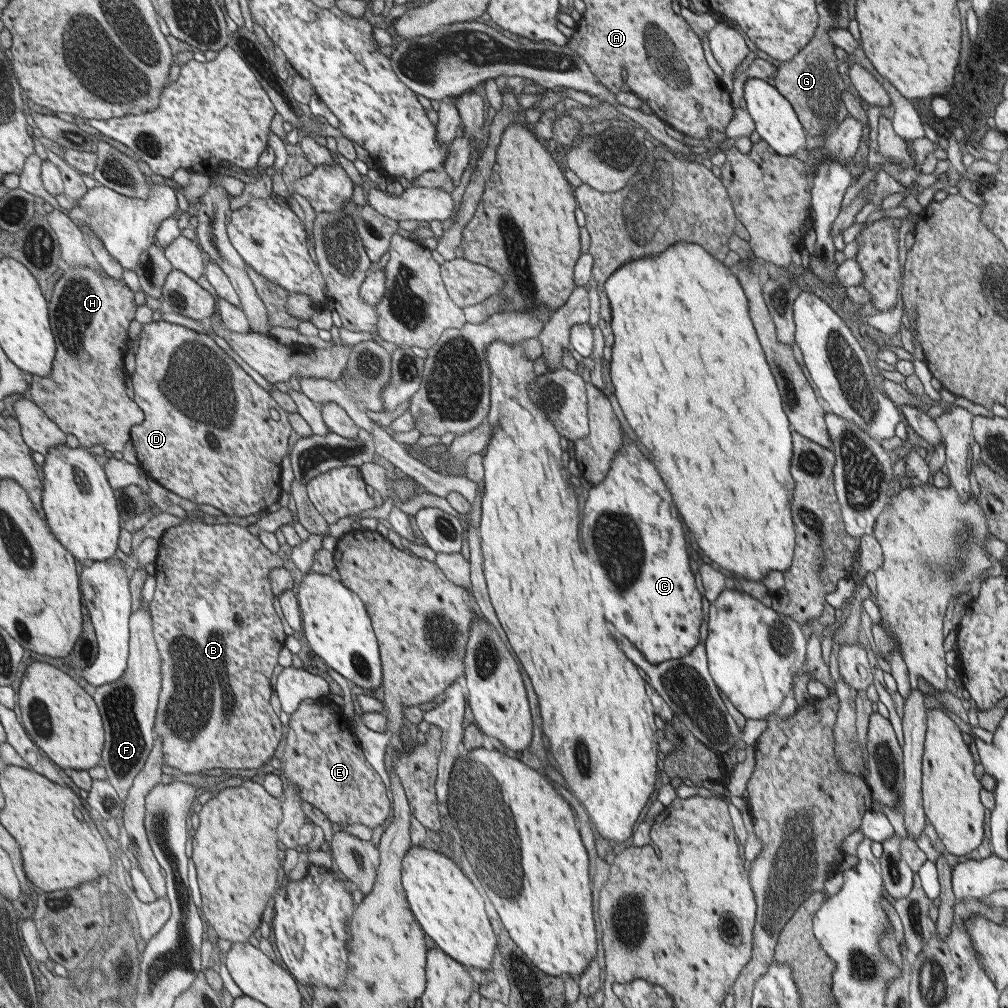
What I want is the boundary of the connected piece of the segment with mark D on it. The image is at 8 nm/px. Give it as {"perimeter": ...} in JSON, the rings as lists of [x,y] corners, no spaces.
{"perimeter":[[[152,321],[147,324],[143,324],[143,329],[140,333],[139,347],[136,358],[136,368],[134,370],[133,382],[135,384],[135,396],[136,403],[140,404],[140,407],[144,409],[146,414],[143,423],[138,424],[132,428],[132,442],[136,450],[137,458],[140,462],[140,466],[145,470],[149,479],[159,481],[159,484],[165,486],[169,491],[175,493],[183,499],[190,500],[197,505],[211,505],[215,509],[221,511],[224,515],[229,517],[247,517],[254,514],[261,515],[264,510],[271,504],[279,502],[281,498],[281,466],[283,466],[283,458],[285,454],[289,452],[289,440],[291,440],[291,434],[293,434],[293,427],[290,423],[290,413],[288,413],[275,399],[271,392],[265,390],[263,386],[259,386],[239,364],[237,360],[233,360],[233,356],[229,356],[229,352],[225,352],[225,348],[221,348],[221,344],[217,344],[211,336],[202,334],[186,328],[179,324],[174,324],[166,321]]]}

